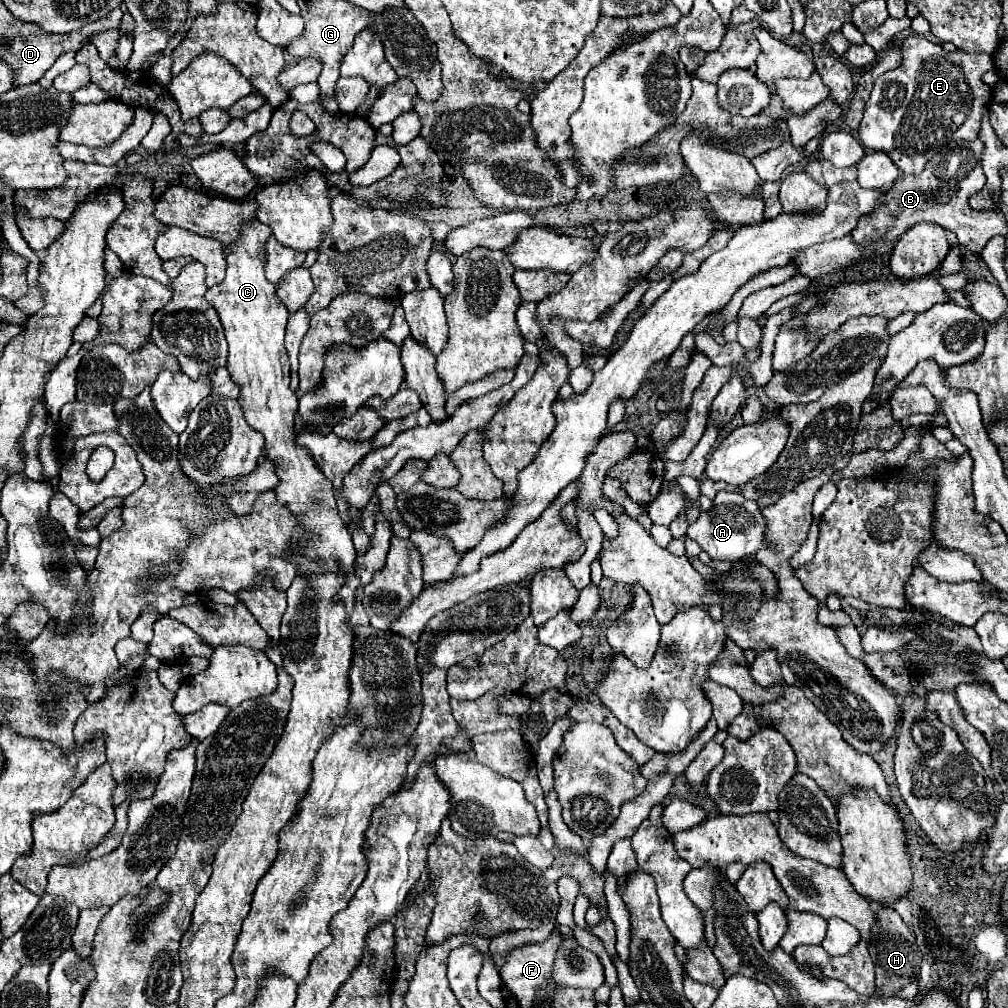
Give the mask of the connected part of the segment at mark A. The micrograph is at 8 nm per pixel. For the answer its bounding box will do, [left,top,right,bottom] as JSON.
[687,491,765,563]

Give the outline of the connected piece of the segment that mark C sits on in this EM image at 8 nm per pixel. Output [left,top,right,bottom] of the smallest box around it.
[205,219,361,611]

